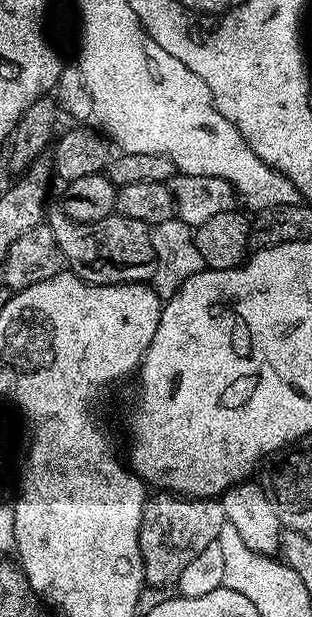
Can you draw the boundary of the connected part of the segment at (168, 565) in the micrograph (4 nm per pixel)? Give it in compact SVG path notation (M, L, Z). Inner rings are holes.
M156 493L144 505L142 523L140 525L140 556L144 566L144 581L150 587L171 588L179 584L182 569L206 549L206 545L215 543L216 538L222 533L225 525L224 510L216 499L189 499L175 493Z

